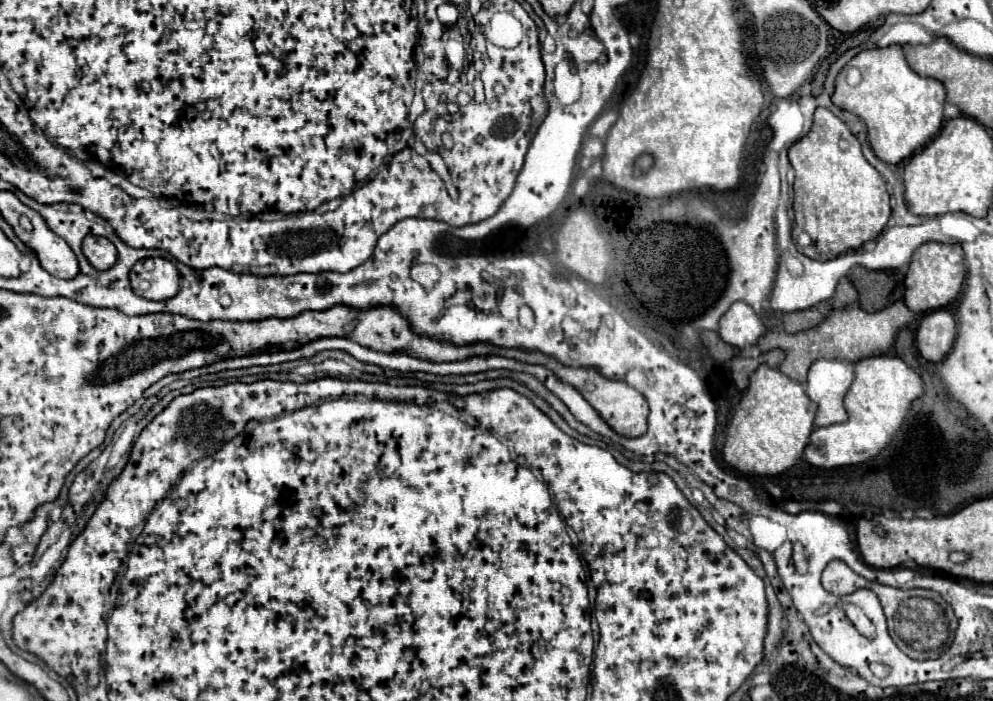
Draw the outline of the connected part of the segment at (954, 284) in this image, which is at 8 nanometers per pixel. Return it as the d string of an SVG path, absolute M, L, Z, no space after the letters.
M924 243L916 249L916 253L912 255L910 261L910 269L906 273L904 279L904 287L906 287L906 295L904 295L904 303L914 311L914 313L924 313L924 311L934 311L934 309L942 309L946 305L950 305L964 283L964 251L960 245L944 245L944 243Z

